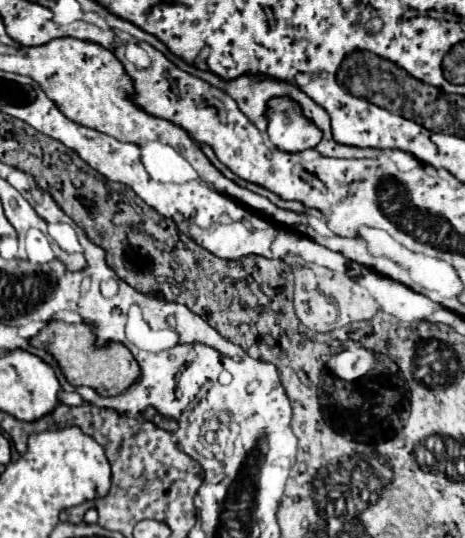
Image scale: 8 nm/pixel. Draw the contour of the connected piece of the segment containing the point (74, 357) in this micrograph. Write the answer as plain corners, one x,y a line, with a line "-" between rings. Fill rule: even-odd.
49,322
37,336
29,340
29,344
47,350
59,362
59,368
69,384
89,386
101,396
117,396
125,392
141,374
139,364
123,344
109,344
109,348
97,348
93,344
93,330
85,322

